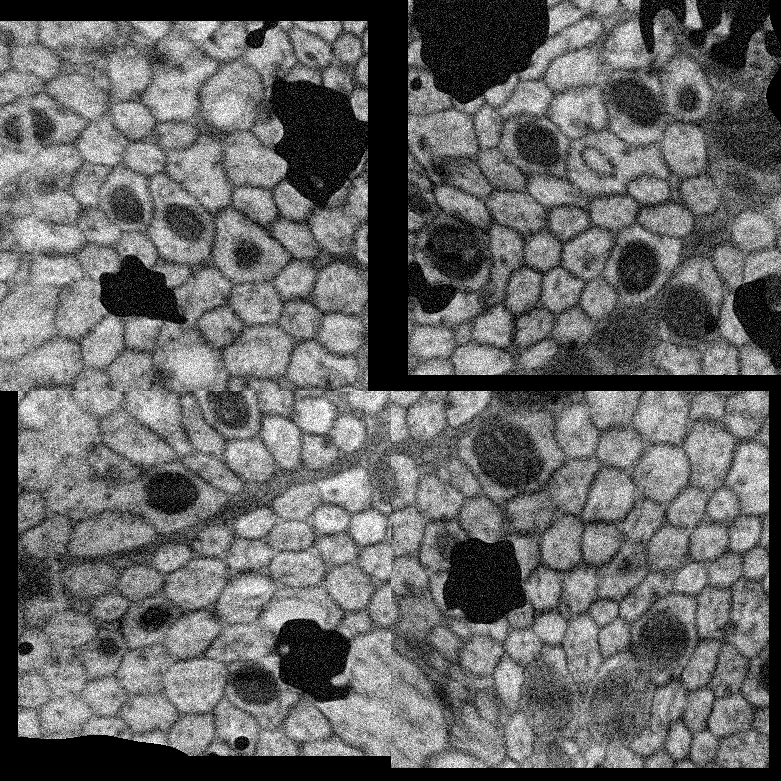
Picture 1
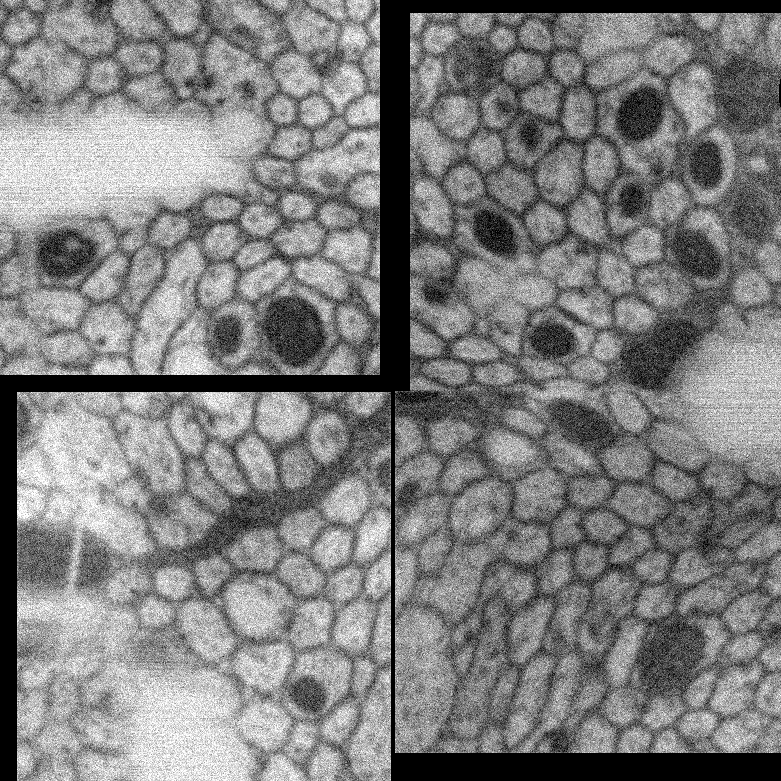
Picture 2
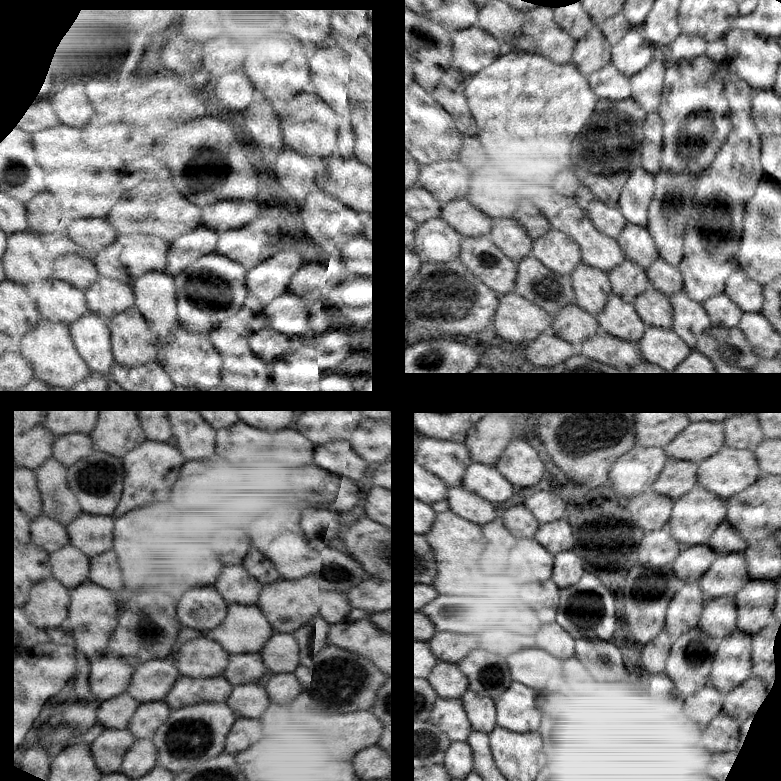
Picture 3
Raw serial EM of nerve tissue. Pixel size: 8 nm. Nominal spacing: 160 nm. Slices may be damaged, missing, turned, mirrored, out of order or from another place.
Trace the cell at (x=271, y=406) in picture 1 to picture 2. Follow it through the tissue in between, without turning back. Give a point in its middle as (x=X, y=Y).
(x=261, y=282)

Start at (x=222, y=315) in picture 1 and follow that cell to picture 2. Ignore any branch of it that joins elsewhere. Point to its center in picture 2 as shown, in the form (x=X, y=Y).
(x=225, y=242)

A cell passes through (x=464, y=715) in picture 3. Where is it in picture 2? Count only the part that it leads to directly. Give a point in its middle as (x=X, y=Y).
(x=547, y=99)

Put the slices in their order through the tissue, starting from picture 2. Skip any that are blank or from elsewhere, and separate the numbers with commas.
2, 3, 1

